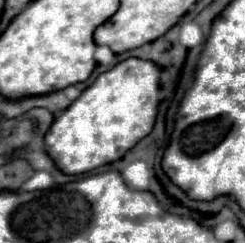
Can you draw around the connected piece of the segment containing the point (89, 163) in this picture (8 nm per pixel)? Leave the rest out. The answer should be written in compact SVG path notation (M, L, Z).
M135 57L101 73L49 127L45 145L55 165L67 175L89 173L121 159L137 141L147 137L153 131L159 109L159 75L159 65Z

